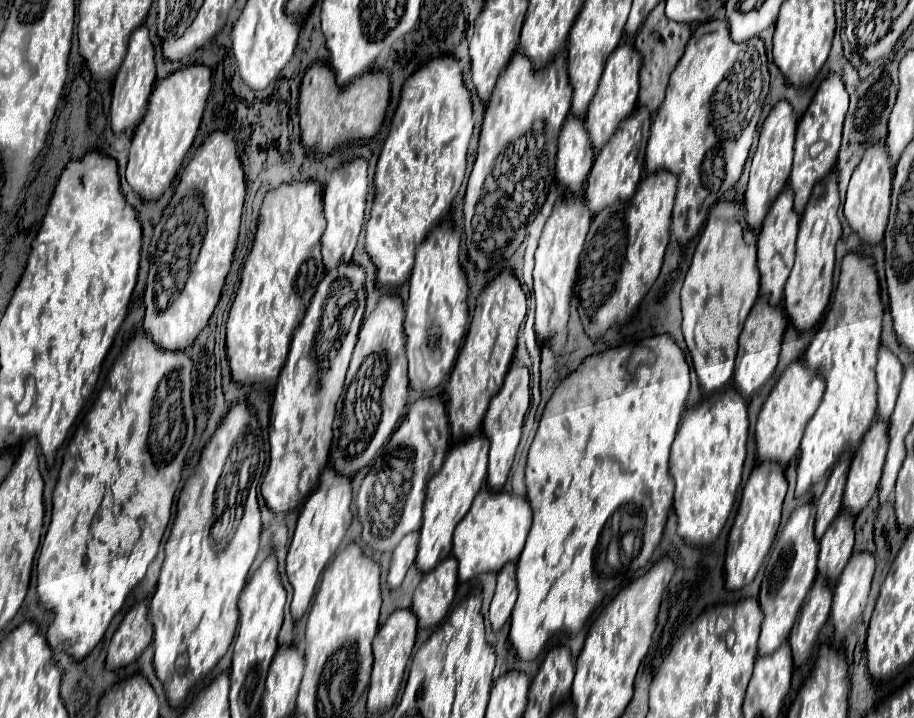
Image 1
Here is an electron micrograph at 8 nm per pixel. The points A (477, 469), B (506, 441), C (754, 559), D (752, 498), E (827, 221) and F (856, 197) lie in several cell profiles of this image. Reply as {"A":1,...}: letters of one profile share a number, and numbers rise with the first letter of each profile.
{"A":1,"B":2,"C":3,"D":3,"E":4,"F":5}

